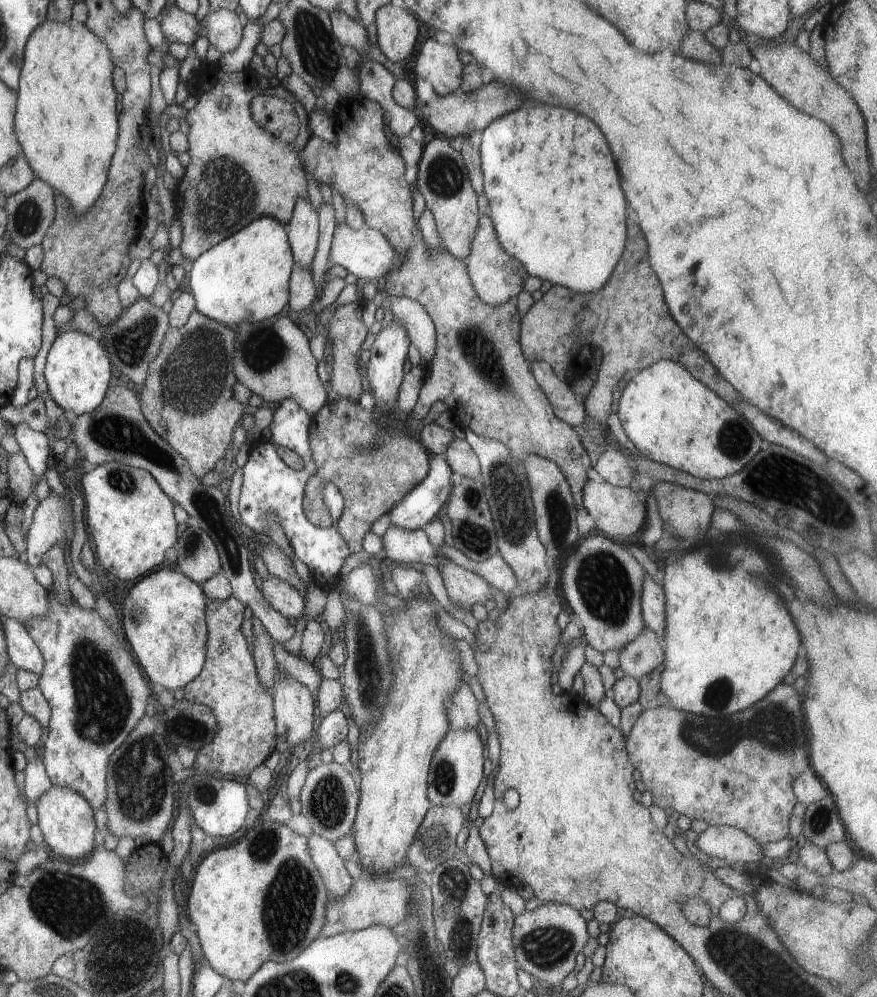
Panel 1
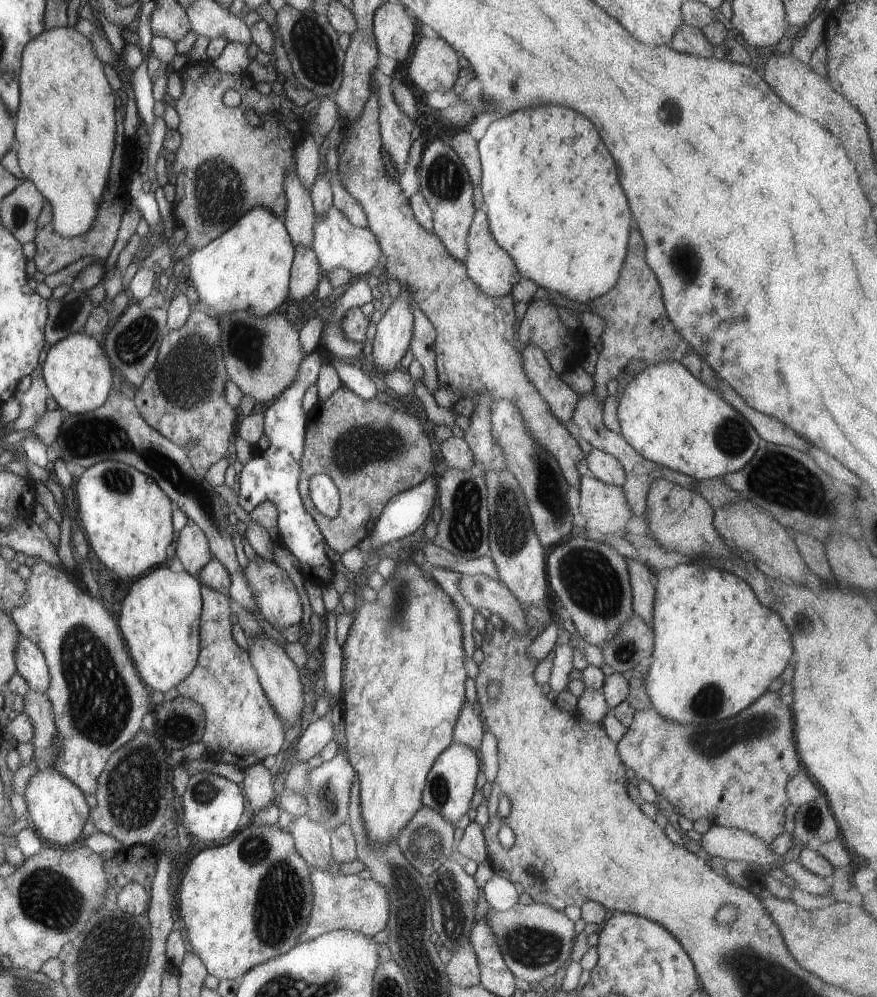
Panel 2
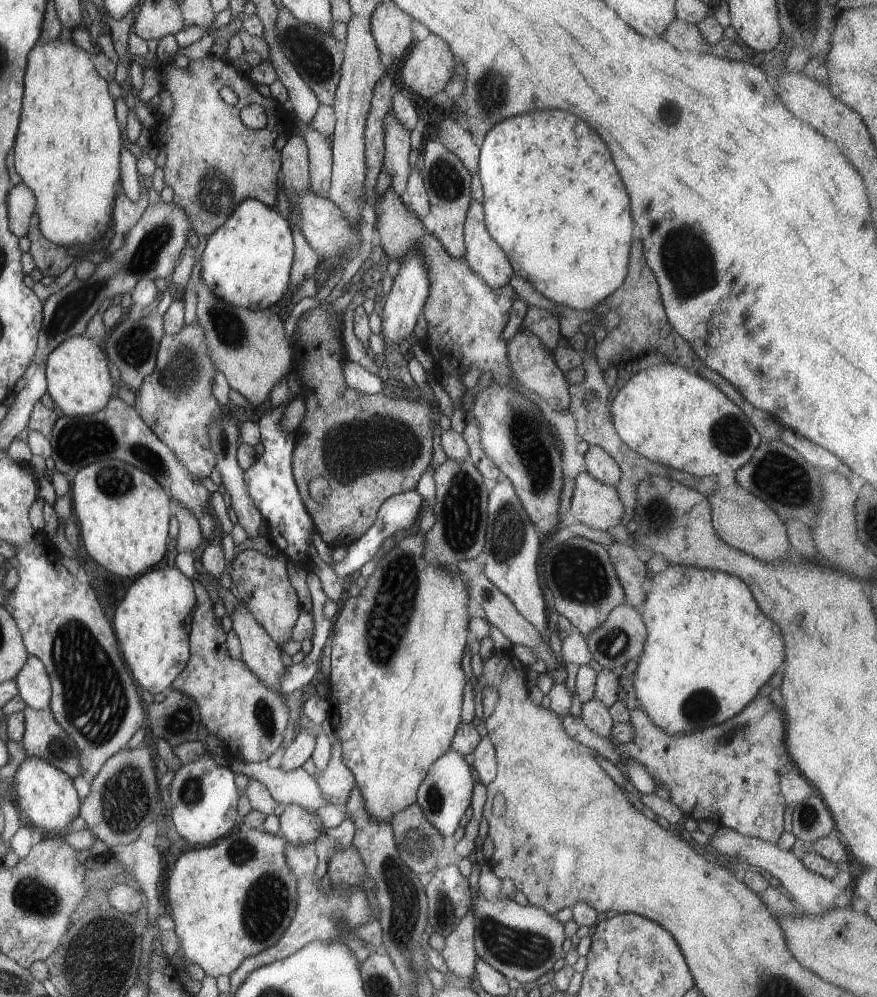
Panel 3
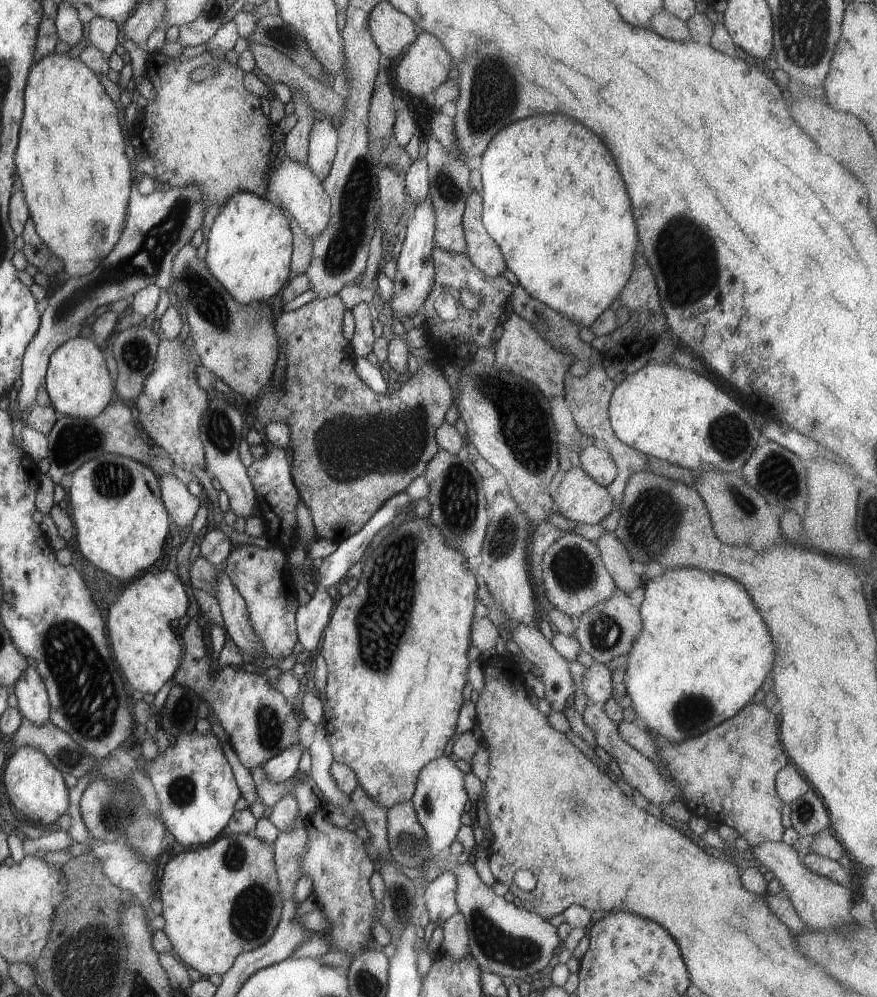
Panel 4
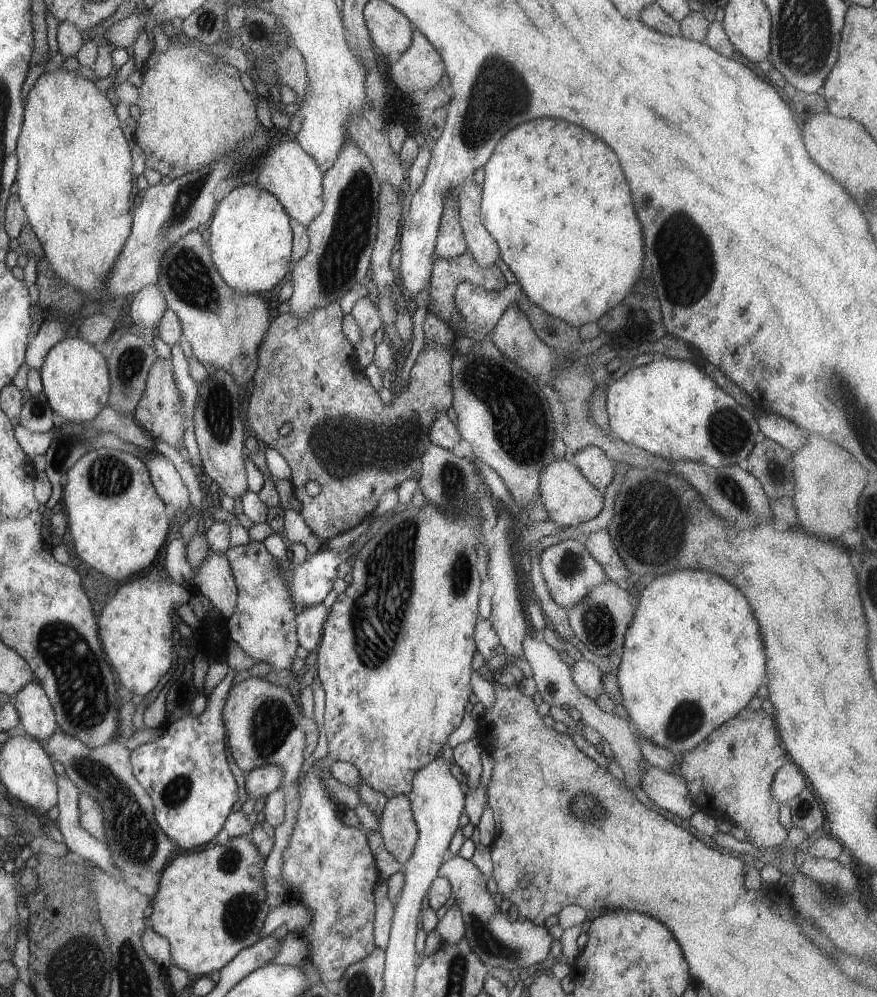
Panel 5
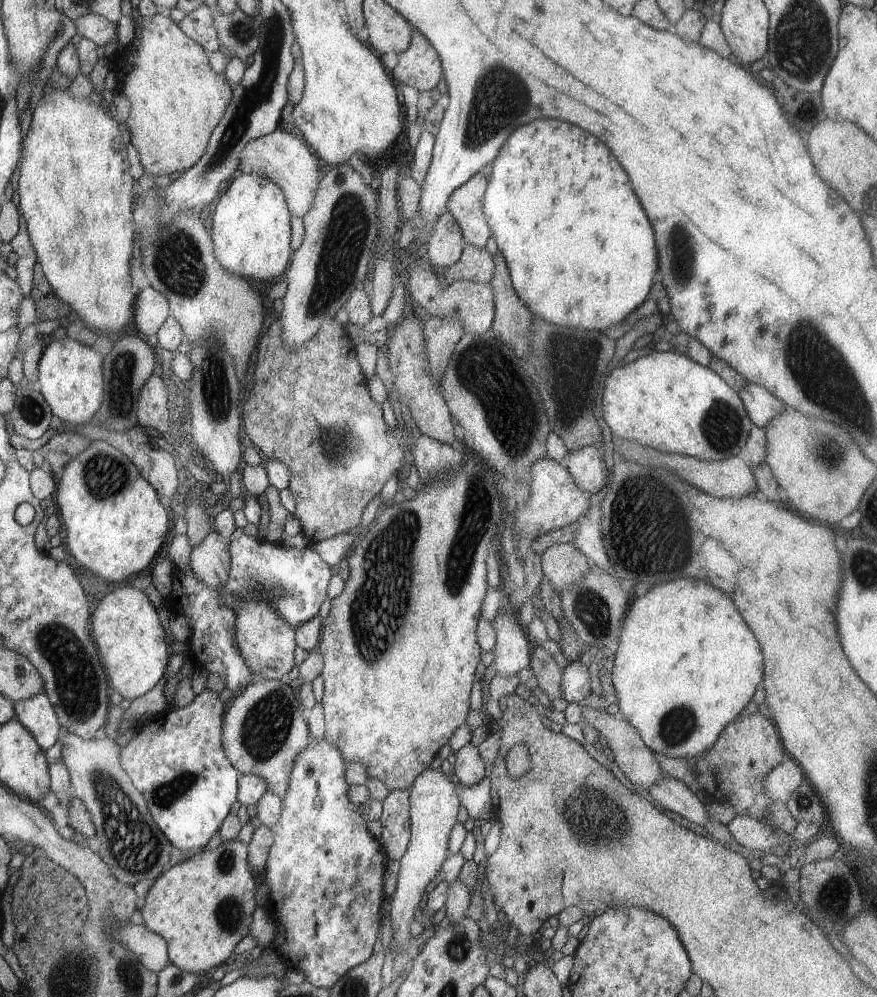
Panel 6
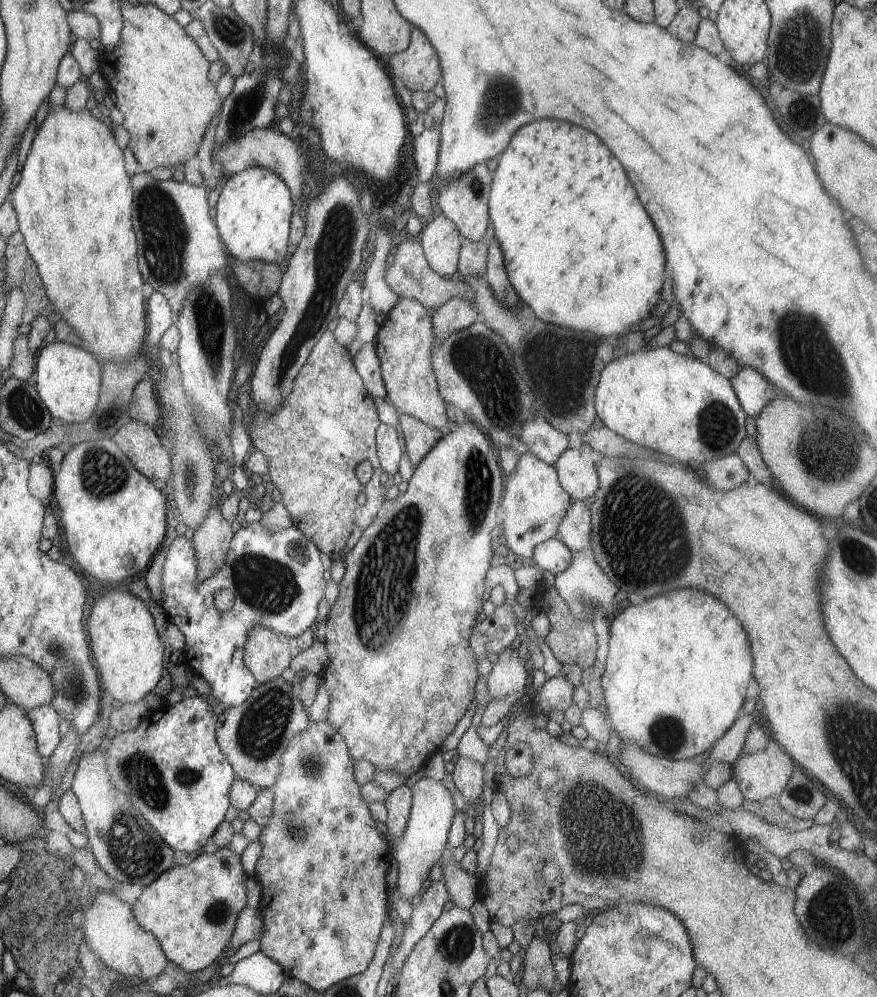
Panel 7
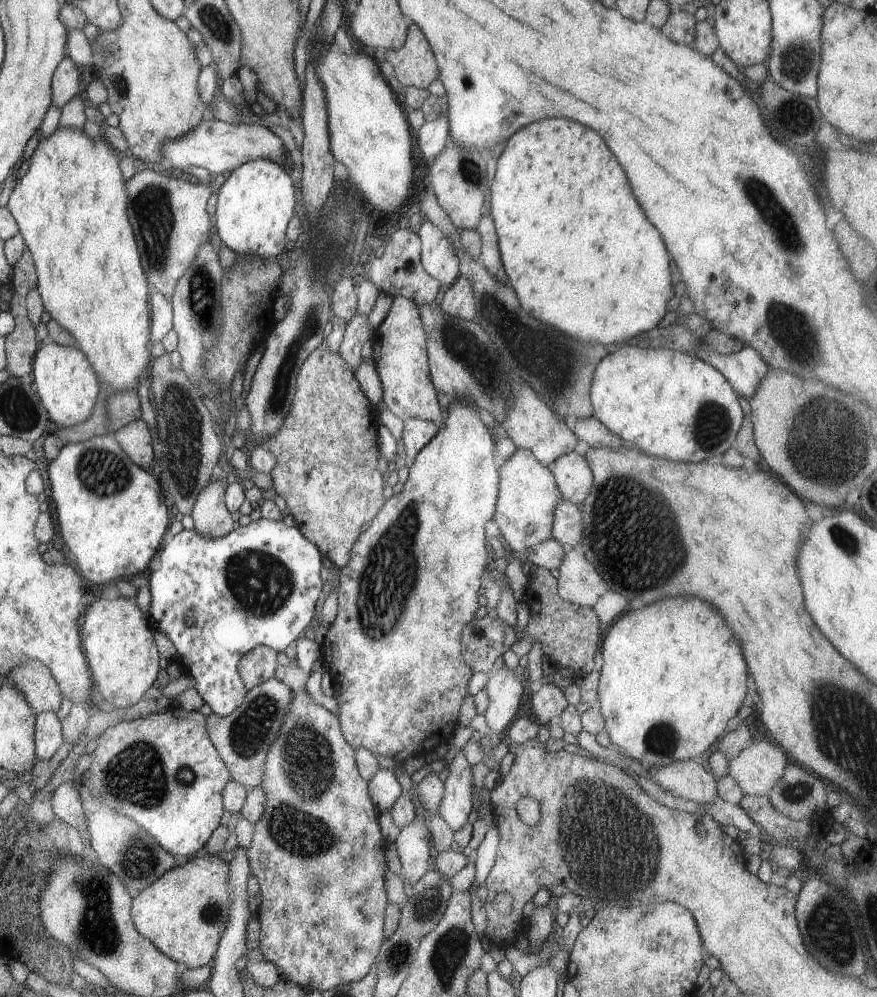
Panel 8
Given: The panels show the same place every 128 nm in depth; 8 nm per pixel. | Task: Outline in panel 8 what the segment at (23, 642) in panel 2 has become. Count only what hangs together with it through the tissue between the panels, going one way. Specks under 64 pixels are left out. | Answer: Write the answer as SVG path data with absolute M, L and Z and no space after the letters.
M54 712L36 714L35 722L35 754L36 759L49 760L61 746L63 737L61 723Z

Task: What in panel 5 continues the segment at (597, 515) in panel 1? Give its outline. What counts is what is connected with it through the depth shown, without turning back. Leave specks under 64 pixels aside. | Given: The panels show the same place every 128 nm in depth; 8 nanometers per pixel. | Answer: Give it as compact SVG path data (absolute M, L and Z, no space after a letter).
M555 459L541 468L539 473L539 499L543 501L543 508L547 510L547 518L559 526L577 526L595 519L603 510L604 492L593 488L578 468L568 459Z

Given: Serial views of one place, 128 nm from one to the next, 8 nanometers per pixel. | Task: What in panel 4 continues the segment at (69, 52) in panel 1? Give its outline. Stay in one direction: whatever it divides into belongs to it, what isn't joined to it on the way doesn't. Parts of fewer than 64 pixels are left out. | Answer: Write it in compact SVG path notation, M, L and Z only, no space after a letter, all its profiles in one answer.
M49 52L47 56L43 56L39 62L32 64L32 68L29 68L28 86L25 87L24 119L21 120L20 140L17 142L13 160L15 161L16 174L19 176L22 184L21 190L25 198L25 204L27 204L29 216L33 221L36 233L45 243L45 246L61 260L63 264L62 273L67 274L68 278L85 276L95 266L99 266L99 262L105 258L107 252L119 240L121 230L124 227L131 184L134 182L134 179L131 167L131 155L122 132L121 124L119 124L117 119L115 104L105 93L105 89L103 89L96 74L92 70L89 70L79 58L73 58L67 52L59 54L59 56L55 52Z

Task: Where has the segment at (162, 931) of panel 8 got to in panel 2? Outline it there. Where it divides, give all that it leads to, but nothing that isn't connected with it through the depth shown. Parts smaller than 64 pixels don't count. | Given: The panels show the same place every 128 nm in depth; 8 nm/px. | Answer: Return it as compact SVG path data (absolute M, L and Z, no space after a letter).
M245 822L239 827L237 834L233 834L233 838L226 844L224 842L213 844L213 848L203 848L195 856L191 856L189 864L185 866L185 874L183 874L181 882L179 882L177 898L179 898L179 904L177 904L177 912L179 914L176 916L183 922L187 948L191 952L195 952L195 955L203 962L207 974L211 974L211 976L215 976L218 979L235 980L241 978L249 968L253 968L256 964L261 964L270 958L281 956L297 944L297 938L303 932L303 928L307 926L307 918L311 914L313 892L311 892L311 882L309 882L309 865L295 852L291 834L283 829L273 828L273 826L261 825L255 827Z

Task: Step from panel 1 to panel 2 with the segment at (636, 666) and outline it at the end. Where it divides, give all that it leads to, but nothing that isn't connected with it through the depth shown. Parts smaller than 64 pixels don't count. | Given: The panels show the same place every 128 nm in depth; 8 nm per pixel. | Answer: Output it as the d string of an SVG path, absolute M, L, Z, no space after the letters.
M635 613L617 630L617 634L599 647L603 664L615 673L627 672L643 658L650 658L653 650L653 632Z

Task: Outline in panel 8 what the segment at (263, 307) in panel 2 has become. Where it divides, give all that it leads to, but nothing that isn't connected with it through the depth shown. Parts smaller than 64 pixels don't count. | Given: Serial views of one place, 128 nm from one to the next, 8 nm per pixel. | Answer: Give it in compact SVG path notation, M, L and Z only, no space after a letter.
M263 158L237 166L217 192L213 227L222 244L235 255L250 254L261 260L274 260L286 243L285 229L294 213L298 197L288 171Z

